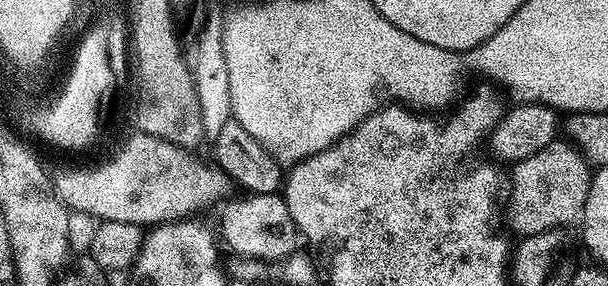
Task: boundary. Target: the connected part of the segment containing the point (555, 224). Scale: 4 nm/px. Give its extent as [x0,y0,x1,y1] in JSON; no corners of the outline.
[503,137,591,237]

